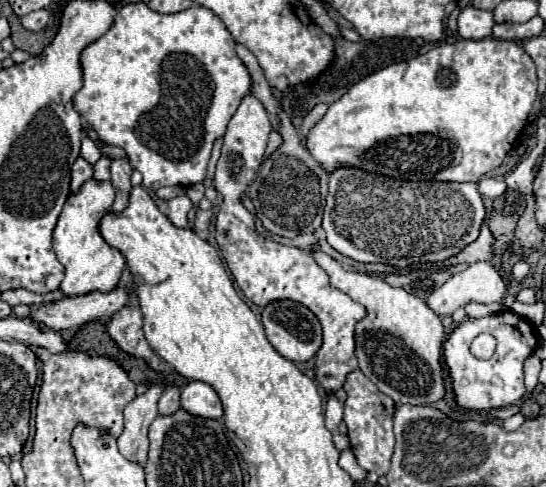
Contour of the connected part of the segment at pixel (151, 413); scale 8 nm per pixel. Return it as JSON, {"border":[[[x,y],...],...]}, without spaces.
{"border":[[[153,384],[147,388],[145,394],[135,396],[127,406],[125,406],[125,428],[123,434],[117,438],[119,452],[139,464],[147,462],[147,450],[149,450],[149,440],[147,440],[147,430],[151,422],[159,416],[157,412],[157,402],[163,394],[161,384]]]}

